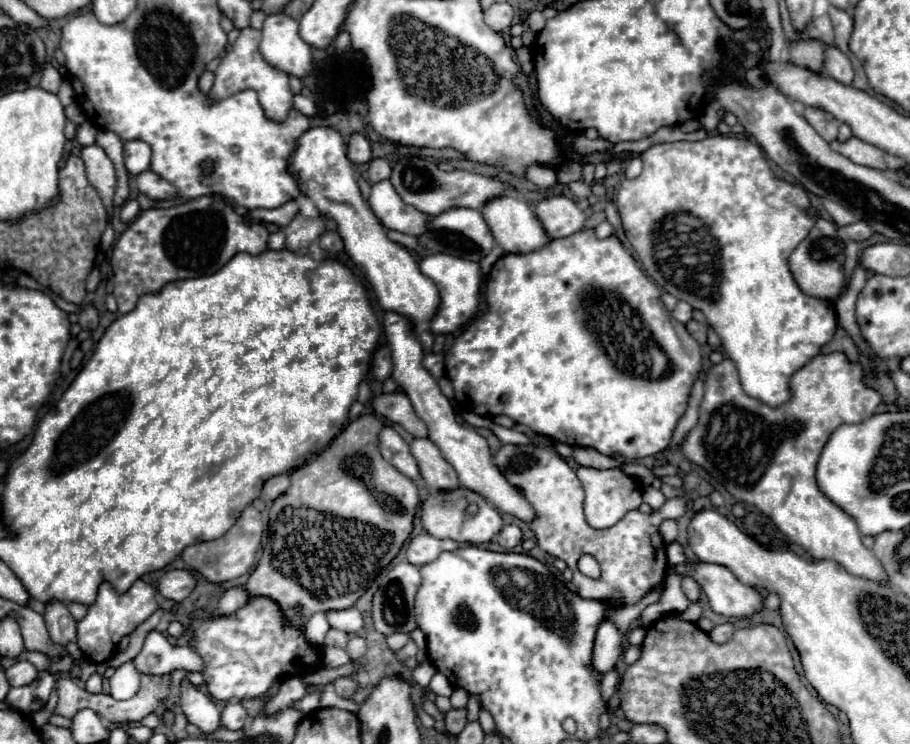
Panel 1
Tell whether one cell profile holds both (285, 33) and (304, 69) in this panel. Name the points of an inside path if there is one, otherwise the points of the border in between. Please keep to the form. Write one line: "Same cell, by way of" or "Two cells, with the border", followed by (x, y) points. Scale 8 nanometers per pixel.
Same cell, by way of (292, 53)

